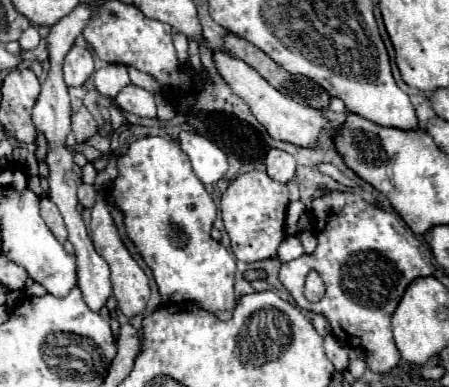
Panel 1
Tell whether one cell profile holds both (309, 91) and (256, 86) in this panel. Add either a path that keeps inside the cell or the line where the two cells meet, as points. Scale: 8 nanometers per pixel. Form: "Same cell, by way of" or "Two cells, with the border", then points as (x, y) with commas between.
Two cells, with the border (225, 50), (234, 57), (245, 61), (280, 93), (289, 95), (298, 103), (320, 110)

